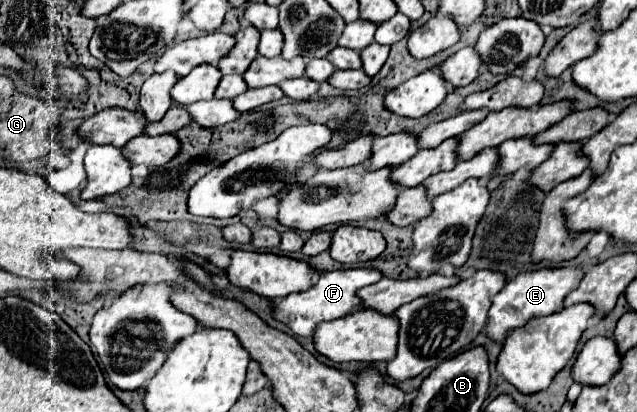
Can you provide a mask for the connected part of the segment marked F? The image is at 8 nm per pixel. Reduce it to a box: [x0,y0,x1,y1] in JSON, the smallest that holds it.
[271,268,381,336]

